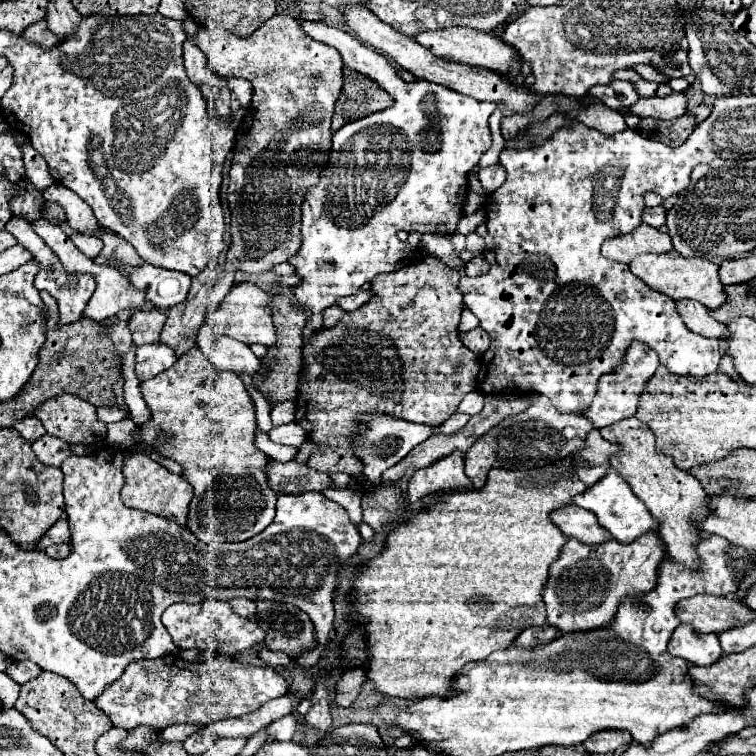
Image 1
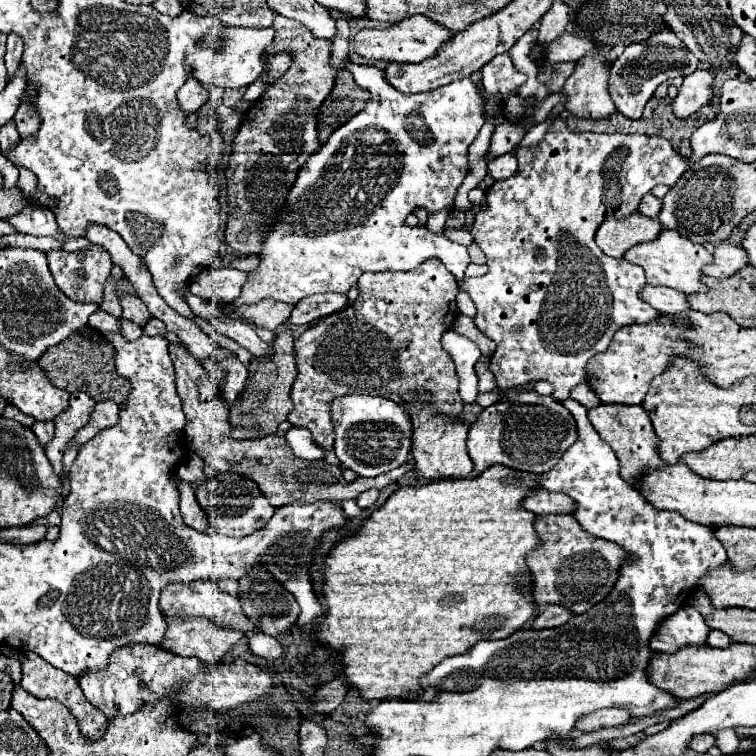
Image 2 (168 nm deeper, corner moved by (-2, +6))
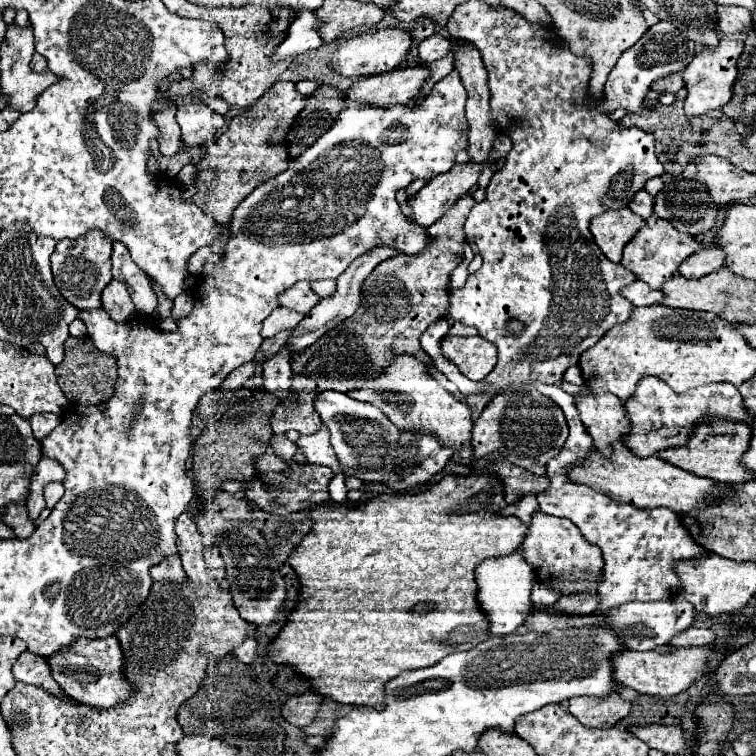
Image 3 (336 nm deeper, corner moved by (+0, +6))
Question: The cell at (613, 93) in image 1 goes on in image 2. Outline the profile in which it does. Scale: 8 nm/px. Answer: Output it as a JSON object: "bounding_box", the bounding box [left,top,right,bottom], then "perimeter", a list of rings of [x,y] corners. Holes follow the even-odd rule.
{"bounding_box":[609,29,699,119],"perimeter":[[[665,29],[653,37],[649,37],[643,43],[633,43],[625,47],[625,51],[619,55],[619,59],[611,65],[609,75],[609,95],[617,107],[619,113],[639,119],[645,103],[653,97],[655,89],[663,81],[671,81],[675,77],[685,77],[697,71],[699,61],[691,55],[691,51],[683,45],[683,41],[671,31]]]}

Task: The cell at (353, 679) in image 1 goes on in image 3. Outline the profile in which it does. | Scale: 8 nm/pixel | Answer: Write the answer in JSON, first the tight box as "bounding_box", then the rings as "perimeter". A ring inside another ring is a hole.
{"bounding_box":[281,691,323,727],"perimeter":[[[313,691],[303,693],[303,695],[293,695],[281,707],[281,715],[295,727],[307,727],[313,721],[321,701],[323,701],[323,697]]]}

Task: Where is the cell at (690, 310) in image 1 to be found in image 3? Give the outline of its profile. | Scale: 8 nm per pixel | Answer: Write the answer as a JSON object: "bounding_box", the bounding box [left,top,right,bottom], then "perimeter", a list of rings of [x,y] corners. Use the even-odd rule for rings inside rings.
{"bounding_box":[621,281,663,307],"perimeter":[[[633,281],[631,285],[623,287],[623,289],[621,289],[621,295],[623,295],[627,301],[631,301],[633,305],[637,305],[637,307],[639,307],[639,305],[641,305],[641,307],[645,307],[645,305],[657,305],[657,303],[663,301],[663,293],[649,289],[647,283],[643,283],[643,281]]]}

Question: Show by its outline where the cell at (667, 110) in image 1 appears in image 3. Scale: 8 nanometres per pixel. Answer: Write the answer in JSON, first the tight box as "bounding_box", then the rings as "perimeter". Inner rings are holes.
{"bounding_box":[681,31,747,115],"perimeter":[[[745,31],[737,35],[719,35],[719,49],[703,47],[701,53],[697,53],[693,61],[681,71],[687,89],[687,99],[685,99],[687,115],[703,115],[711,109],[721,109],[725,103],[731,101],[739,73],[739,57],[745,47],[745,37],[747,37]]]}

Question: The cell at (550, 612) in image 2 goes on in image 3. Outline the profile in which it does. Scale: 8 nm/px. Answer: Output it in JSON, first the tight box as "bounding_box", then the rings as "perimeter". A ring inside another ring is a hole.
{"bounding_box":[553,591,601,615],"perimeter":[[[595,591],[563,595],[553,607],[555,611],[565,611],[567,615],[589,615],[601,605],[601,599]]]}

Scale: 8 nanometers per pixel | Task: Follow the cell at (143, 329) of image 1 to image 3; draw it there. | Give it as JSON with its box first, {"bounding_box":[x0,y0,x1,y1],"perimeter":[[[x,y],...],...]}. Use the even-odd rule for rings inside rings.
{"bounding_box":[101,279,137,323],"perimeter":[[[115,279],[101,291],[101,303],[103,303],[103,309],[111,315],[111,319],[119,323],[127,321],[137,311],[125,283]]]}

